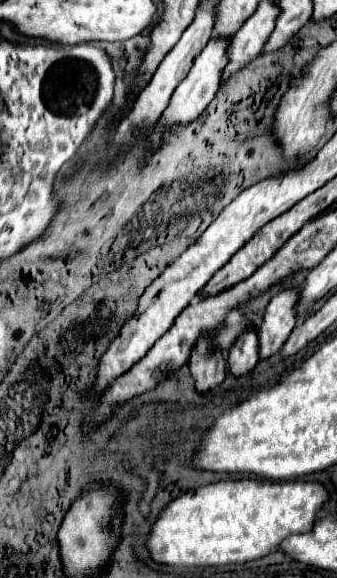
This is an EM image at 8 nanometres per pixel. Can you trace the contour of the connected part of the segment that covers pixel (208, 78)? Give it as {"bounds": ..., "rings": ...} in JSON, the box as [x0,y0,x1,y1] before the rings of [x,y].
{"bounds":[159,38,231,126],"rings":[[[211,38],[209,40],[209,44],[195,58],[195,62],[193,62],[187,78],[175,88],[175,92],[171,96],[171,102],[169,102],[167,110],[165,110],[159,126],[175,126],[175,124],[191,122],[191,120],[195,120],[207,108],[207,104],[213,100],[213,96],[215,96],[215,92],[219,88],[221,74],[223,74],[223,68],[227,64],[229,44],[231,44],[231,38]]]}

